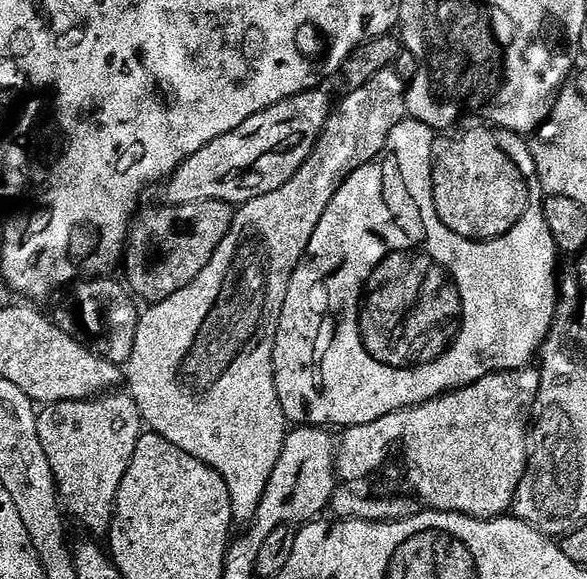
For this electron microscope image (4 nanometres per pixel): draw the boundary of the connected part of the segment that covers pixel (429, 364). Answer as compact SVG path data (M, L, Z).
M406 116L398 124L394 124L380 151L370 160L366 160L366 164L354 168L354 172L350 172L350 176L342 180L334 196L330 196L330 204L326 204L326 212L322 212L322 217L318 219L318 225L310 236L310 244L306 244L304 255L300 257L290 276L290 284L286 284L286 300L282 300L282 312L278 316L274 332L274 388L278 404L282 404L282 412L289 423L321 428L366 424L378 420L378 416L386 416L386 412L416 406L420 402L438 397L439 394L445 394L447 390L456 390L482 376L492 374L495 370L513 370L519 366L527 366L537 357L558 305L558 251L554 236L550 236L550 228L546 228L546 216L542 216L542 191L536 175L531 145L526 141L525 135L516 134L512 130L496 128L492 130L492 134L502 151L506 152L506 156L517 165L528 189L528 203L522 216L518 217L512 228L497 238L484 241L463 238L457 232L452 232L438 218L432 195L431 148L434 131L417 118Z

